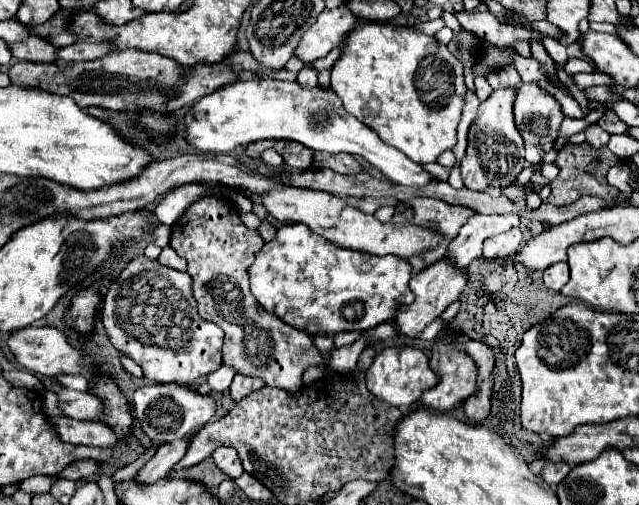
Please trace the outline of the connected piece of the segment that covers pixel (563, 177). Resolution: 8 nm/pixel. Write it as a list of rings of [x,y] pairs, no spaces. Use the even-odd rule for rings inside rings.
[[[580,144],[580,146],[566,146],[558,152],[558,158],[556,158],[556,166],[560,168],[560,174],[556,176],[556,180],[552,180],[552,194],[548,196],[548,202],[554,204],[554,206],[568,206],[572,202],[576,202],[580,196],[586,196],[586,194],[596,194],[608,202],[616,202],[620,192],[616,188],[612,188],[608,182],[606,182],[606,172],[610,166],[614,166],[620,158],[618,156],[612,156],[612,152],[608,148],[602,148],[602,150],[592,150],[588,144]],[[594,160],[600,160],[600,166],[592,170],[592,162]]]

